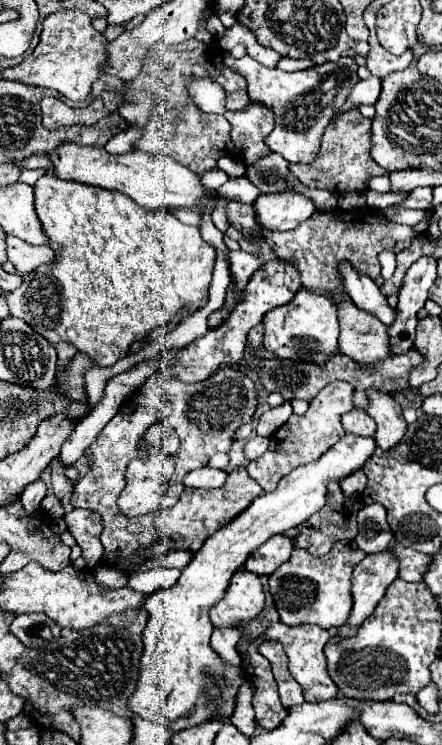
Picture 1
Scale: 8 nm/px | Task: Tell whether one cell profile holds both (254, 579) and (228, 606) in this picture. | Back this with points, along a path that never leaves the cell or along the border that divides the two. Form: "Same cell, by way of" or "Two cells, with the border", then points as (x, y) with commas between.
Same cell, by way of (239, 588)

